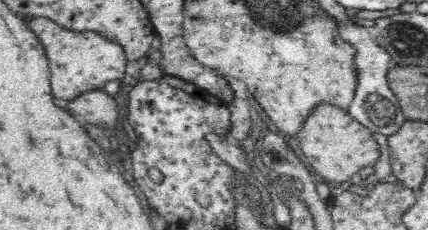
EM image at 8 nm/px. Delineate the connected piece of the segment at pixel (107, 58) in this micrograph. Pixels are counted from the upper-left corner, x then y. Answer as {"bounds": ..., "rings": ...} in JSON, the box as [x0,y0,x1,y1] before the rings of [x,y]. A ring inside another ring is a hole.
{"bounds":[26,17,127,99],"rings":[[[43,17],[31,18],[26,25],[36,34],[37,40],[40,41],[46,57],[48,57],[50,73],[52,73],[50,75],[50,85],[52,85],[52,97],[54,99],[74,99],[74,97],[80,97],[80,93],[103,89],[103,85],[110,80],[124,81],[122,78],[127,62],[123,50],[104,39],[104,36],[91,31],[70,31]]]}

